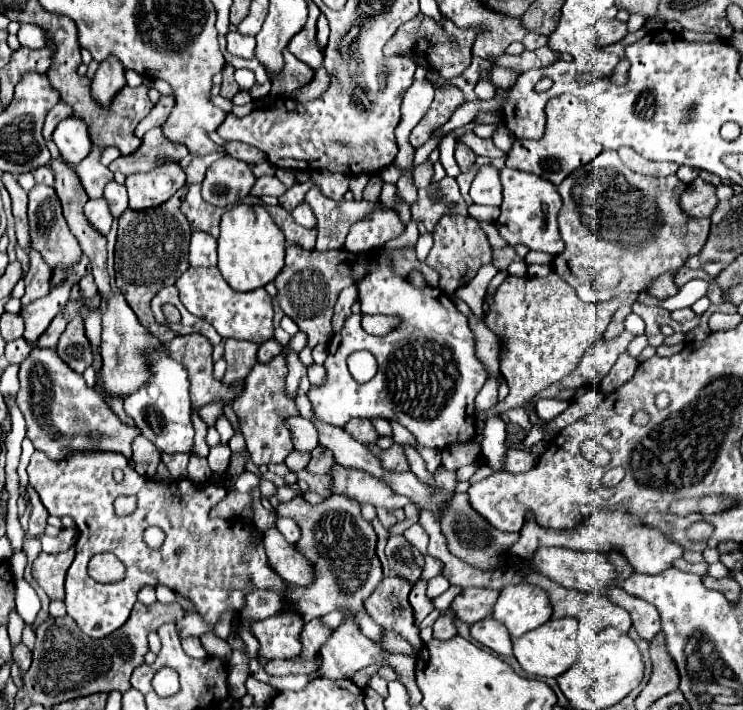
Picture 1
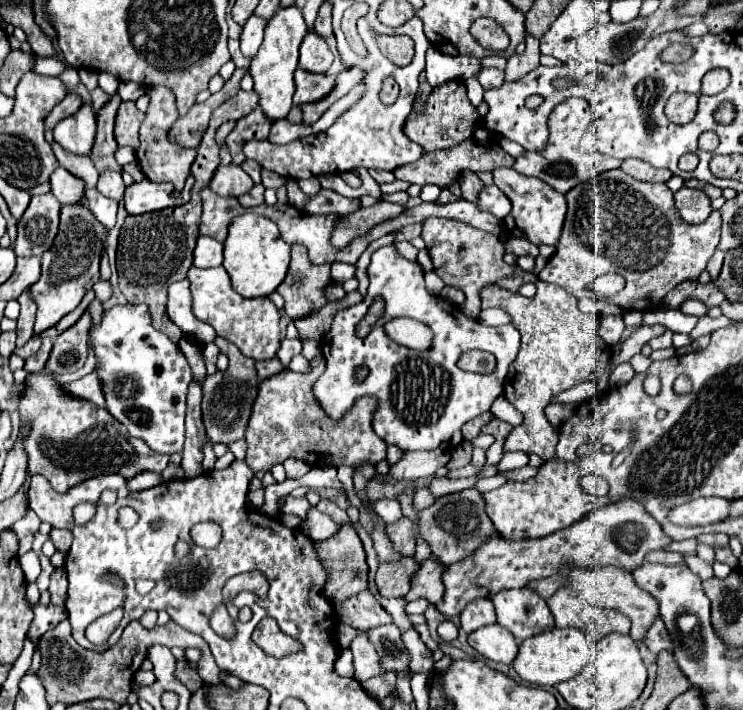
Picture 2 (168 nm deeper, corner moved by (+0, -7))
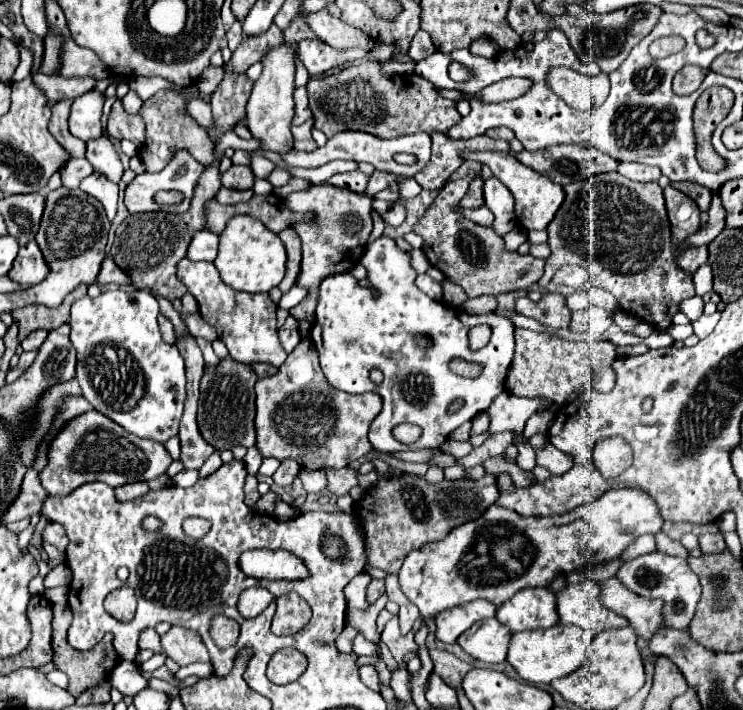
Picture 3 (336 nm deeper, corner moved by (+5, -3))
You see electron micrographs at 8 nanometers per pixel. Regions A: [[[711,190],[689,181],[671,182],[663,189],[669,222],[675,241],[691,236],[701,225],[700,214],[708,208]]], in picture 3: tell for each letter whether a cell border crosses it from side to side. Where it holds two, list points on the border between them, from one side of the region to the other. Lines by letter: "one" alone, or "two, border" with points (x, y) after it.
A: two, border (671, 184), (673, 187), (686, 193), (699, 208)

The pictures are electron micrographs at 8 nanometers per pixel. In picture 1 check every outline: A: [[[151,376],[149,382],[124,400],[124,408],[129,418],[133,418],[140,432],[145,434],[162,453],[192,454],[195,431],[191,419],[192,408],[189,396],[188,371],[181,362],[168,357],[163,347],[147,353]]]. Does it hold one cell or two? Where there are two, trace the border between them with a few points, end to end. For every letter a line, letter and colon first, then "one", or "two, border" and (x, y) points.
A: one

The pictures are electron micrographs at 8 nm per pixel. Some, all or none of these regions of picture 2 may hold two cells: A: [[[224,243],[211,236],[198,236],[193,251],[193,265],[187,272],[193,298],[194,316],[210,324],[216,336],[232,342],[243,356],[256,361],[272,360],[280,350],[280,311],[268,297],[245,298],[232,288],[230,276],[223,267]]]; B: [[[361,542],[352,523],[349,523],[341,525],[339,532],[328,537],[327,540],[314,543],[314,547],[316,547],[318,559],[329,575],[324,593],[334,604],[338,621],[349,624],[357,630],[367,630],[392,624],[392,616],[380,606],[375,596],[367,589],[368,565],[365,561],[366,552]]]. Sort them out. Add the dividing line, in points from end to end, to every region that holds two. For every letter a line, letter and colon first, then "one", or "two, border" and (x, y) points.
A: two, border (193, 265), (201, 268), (222, 265)
B: two, border (367, 590), (359, 591), (334, 604)

